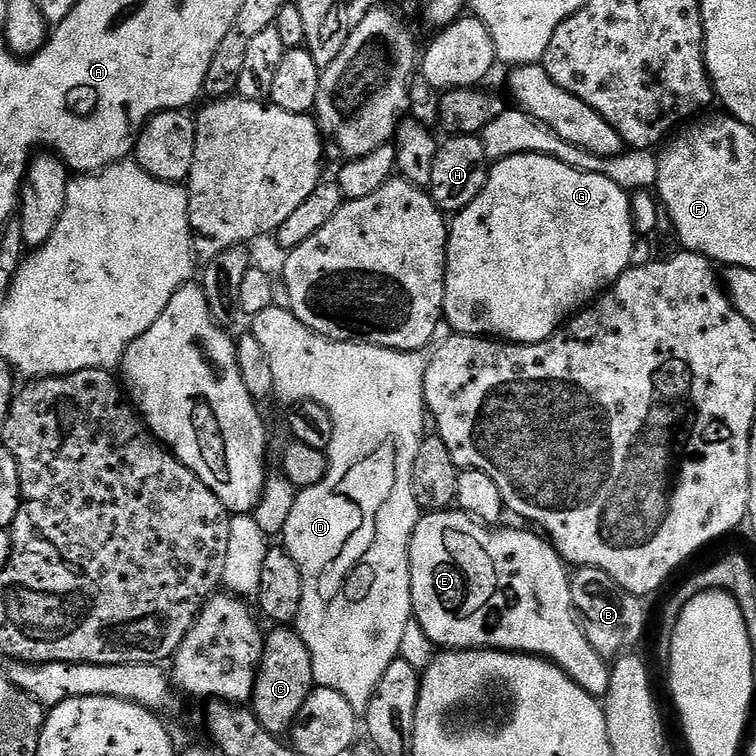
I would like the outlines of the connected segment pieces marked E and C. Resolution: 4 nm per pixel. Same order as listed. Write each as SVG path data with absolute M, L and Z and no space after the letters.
M451 511L447 512L429 512L421 515L420 521L416 524L416 529L412 531L412 541L408 547L408 557L410 558L410 590L412 591L412 615L415 623L420 623L420 628L424 631L424 636L428 640L433 640L437 644L437 649L440 650L463 650L465 648L495 648L498 652L527 652L529 656L542 656L545 660L551 660L553 664L558 665L565 674L580 686L582 690L586 690L591 696L602 698L608 692L610 686L610 664L605 657L598 654L598 650L594 650L594 646L590 646L590 642L586 642L586 634L582 634L580 622L576 619L576 613L572 610L572 599L570 598L570 572L563 560L560 558L559 552L552 547L551 543L543 535L537 534L535 531L523 532L520 528L504 528L505 526L476 526L472 536L448 536L448 527L452 524Z
M276 626L271 630L273 632L269 631L264 637L264 649L256 670L256 685L250 707L258 722L262 722L270 734L283 737L291 729L313 690L312 663L310 650L306 650L306 642L302 642L295 627Z

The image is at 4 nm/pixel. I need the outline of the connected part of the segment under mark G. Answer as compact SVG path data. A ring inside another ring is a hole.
M527 152L526 154L518 154L517 156L507 156L504 160L495 161L491 165L488 181L484 184L483 190L476 195L474 202L470 202L460 212L455 213L454 219L451 221L448 229L448 257L446 258L446 282L444 283L444 314L443 319L446 324L452 327L453 333L461 336L482 336L485 338L499 338L505 342L511 342L514 344L537 344L542 342L546 338L550 338L555 334L556 331L567 321L569 318L576 315L577 312L581 311L585 306L592 303L593 300L597 299L605 290L612 287L615 284L623 272L627 272L629 268L633 267L634 259L632 255L636 252L636 239L638 239L638 233L634 225L632 225L632 201L629 193L625 192L624 189L620 188L614 182L610 182L610 178L606 178L602 174L594 174L593 172L583 172L577 168L571 168L566 166L566 162L561 160L555 160L553 156L543 156L542 154L534 154L533 152Z

